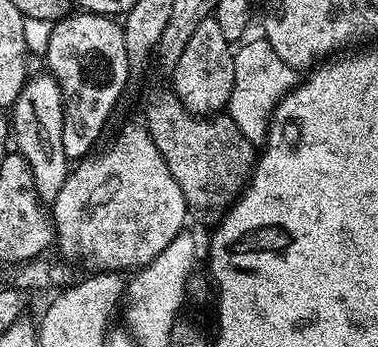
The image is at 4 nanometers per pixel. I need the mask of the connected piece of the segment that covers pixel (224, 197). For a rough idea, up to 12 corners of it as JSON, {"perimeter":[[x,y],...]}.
{"perimeter":[[174,91],[145,124],[192,218],[222,218],[256,146],[229,116],[191,113]]}

